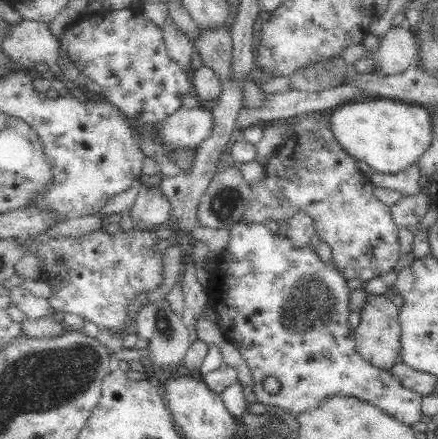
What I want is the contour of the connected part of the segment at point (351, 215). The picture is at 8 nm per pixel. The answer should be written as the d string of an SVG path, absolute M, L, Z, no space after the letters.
M307 114L287 122L276 122L276 125L283 127L280 145L262 166L262 177L250 185L251 199L241 222L264 226L271 222L287 225L295 216L306 214L314 221L318 239L330 247L333 267L346 281L367 281L393 271L400 256L400 248L399 229L392 222L390 207L380 201L373 184L359 171L355 159L346 155L336 144L327 122L316 115Z

